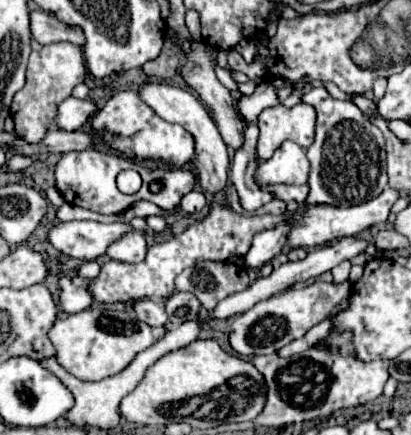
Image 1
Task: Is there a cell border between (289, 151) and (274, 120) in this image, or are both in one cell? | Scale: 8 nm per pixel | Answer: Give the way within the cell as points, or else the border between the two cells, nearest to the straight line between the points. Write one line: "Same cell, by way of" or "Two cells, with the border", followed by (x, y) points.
Two cells, with the border (258, 162), (269, 160), (274, 155), (274, 152), (286, 140), (297, 142), (300, 146), (303, 146), (305, 149), (307, 149)

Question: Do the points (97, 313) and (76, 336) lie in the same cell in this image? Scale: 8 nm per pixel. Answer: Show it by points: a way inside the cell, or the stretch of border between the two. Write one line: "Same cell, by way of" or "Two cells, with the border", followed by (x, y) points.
Same cell, by way of (85, 325)

